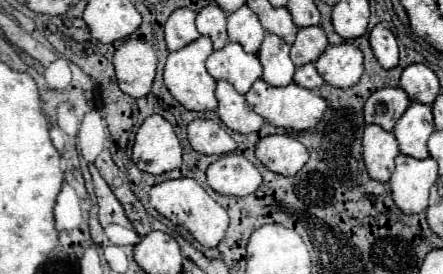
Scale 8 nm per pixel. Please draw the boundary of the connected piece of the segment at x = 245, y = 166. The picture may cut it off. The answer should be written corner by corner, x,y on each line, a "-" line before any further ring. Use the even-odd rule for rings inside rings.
226,154
206,170
206,182
224,196
248,196
258,190
262,176
258,168
240,154

